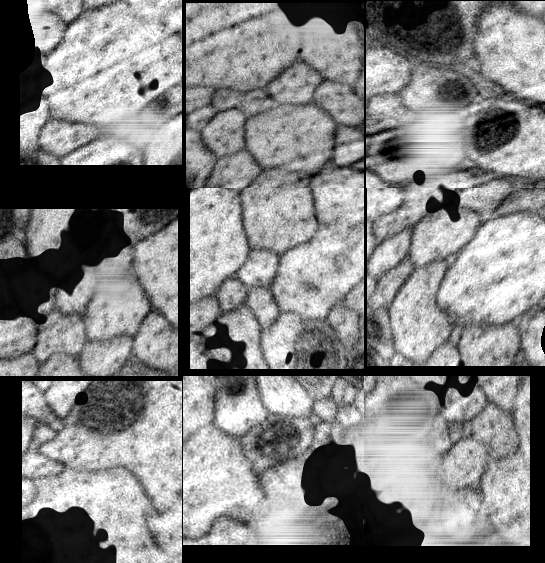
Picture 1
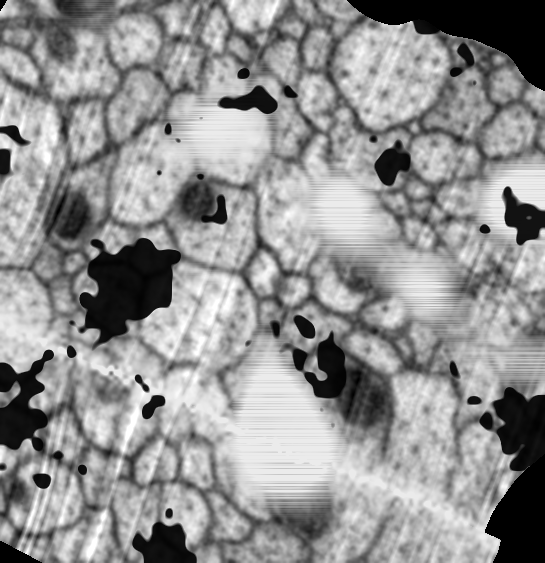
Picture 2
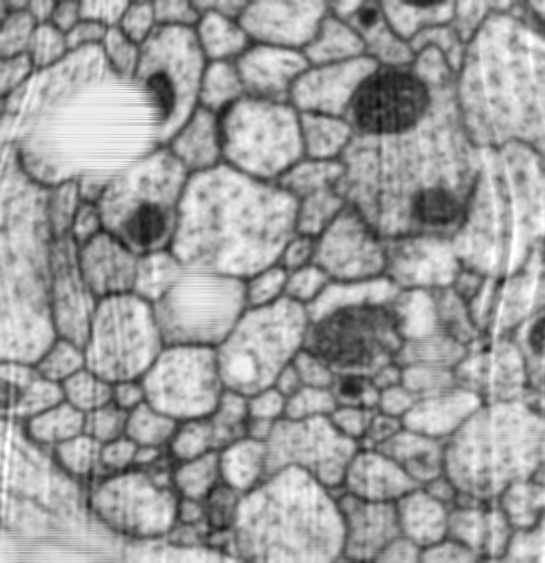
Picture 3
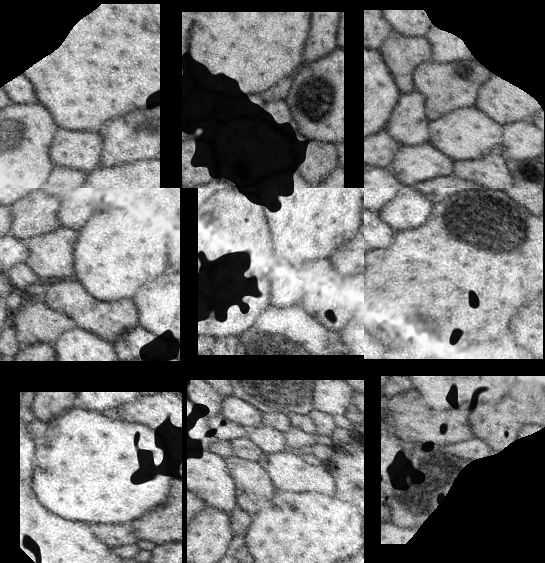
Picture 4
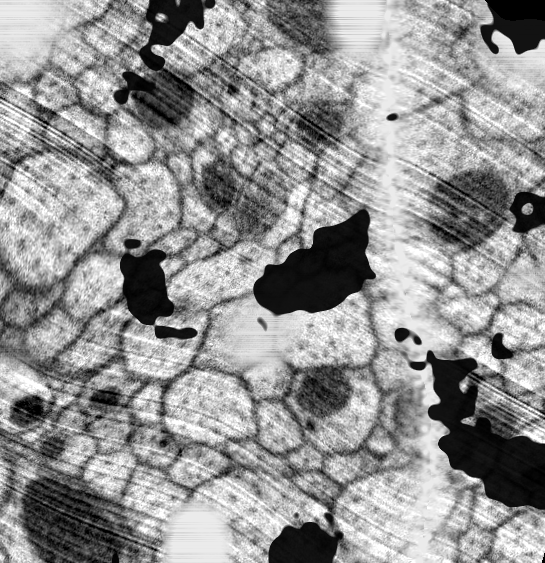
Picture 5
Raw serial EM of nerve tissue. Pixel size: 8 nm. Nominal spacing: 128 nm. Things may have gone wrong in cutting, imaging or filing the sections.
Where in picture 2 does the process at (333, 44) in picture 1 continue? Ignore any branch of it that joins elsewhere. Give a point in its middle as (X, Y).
(72, 59)

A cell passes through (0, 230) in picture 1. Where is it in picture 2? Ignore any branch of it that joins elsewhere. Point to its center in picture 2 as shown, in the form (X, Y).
(96, 472)

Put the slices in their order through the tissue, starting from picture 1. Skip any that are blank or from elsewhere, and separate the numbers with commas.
1, 5, 3, 4, 2

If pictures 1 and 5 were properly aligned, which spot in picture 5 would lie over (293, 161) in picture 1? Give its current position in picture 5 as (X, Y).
(208, 379)

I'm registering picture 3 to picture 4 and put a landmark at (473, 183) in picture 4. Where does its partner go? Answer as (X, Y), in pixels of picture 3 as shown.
(335, 65)

